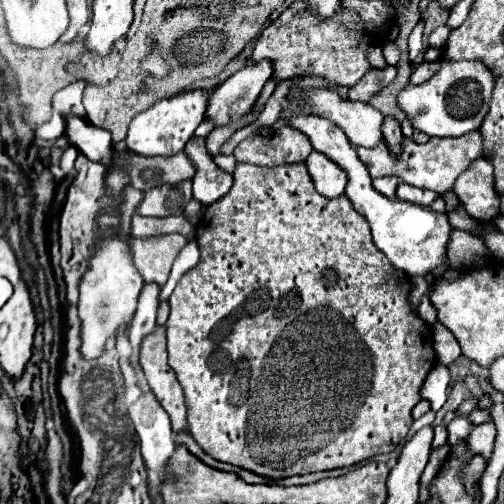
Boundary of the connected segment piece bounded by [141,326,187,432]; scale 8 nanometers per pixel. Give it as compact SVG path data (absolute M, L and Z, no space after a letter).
M157 326L141 346L141 368L145 372L147 384L155 398L171 418L173 432L185 432L187 428L187 406L181 384L175 372L167 366L167 340L165 326Z

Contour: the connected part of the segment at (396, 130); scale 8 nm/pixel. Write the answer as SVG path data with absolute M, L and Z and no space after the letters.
M387 116L383 122L383 136L385 136L385 144L391 150L391 154L399 156L401 154L401 142L403 142L403 134L401 134L401 126L395 118Z

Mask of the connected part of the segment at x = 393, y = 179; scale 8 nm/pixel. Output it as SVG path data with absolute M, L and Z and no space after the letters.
M385 176L385 178L375 178L373 180L373 188L377 192L381 192L383 196L387 196L387 198L395 198L397 184L399 184L399 178L397 176Z

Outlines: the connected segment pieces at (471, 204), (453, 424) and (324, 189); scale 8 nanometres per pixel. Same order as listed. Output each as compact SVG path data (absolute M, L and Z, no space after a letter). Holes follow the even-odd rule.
M484 157L478 158L457 178L455 194L467 214L479 222L489 222L499 212L499 194L495 190L493 166ZM493 196L493 202L485 202Z
M457 416L455 420L451 420L447 424L447 434L449 434L449 446L455 446L457 442L465 440L471 432L471 422L465 418L465 416Z
M311 152L307 158L307 170L313 178L315 188L327 196L327 198L337 198L345 192L345 184L347 184L347 174L327 156L323 156L321 152Z

